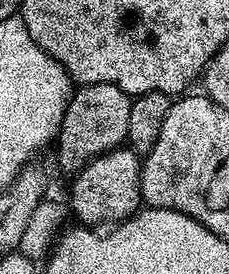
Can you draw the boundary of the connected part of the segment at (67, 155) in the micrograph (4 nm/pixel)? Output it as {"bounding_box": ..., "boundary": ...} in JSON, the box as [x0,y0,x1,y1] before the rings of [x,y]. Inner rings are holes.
{"bounding_box":[56,83,131,175],"boundary":[[[112,83],[78,85],[73,90],[56,138],[58,165],[67,175],[79,173],[89,161],[104,155],[109,149],[119,148],[126,141],[131,100],[130,94],[120,91],[120,87]]]}

